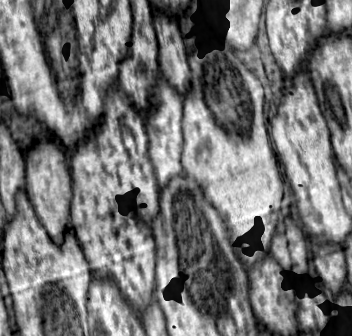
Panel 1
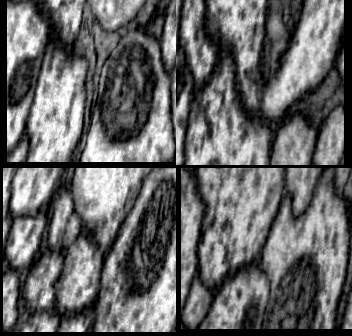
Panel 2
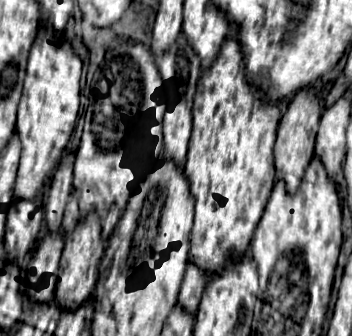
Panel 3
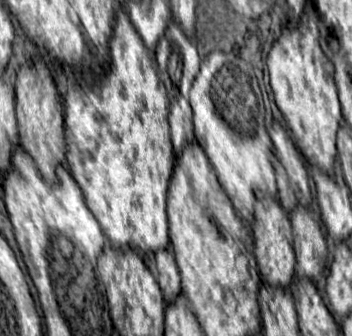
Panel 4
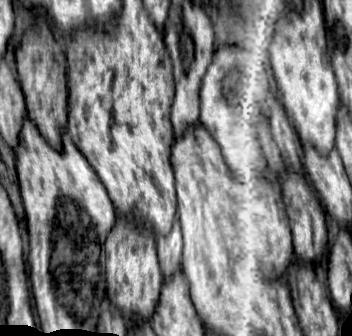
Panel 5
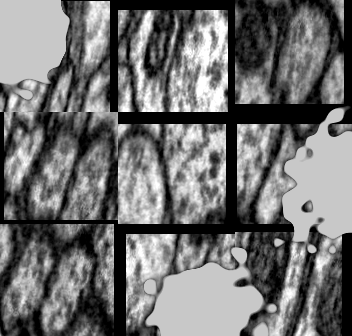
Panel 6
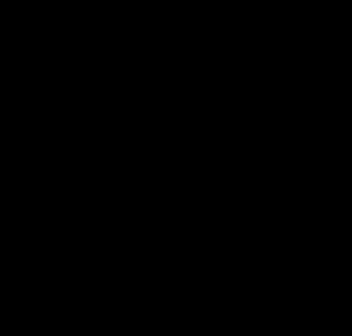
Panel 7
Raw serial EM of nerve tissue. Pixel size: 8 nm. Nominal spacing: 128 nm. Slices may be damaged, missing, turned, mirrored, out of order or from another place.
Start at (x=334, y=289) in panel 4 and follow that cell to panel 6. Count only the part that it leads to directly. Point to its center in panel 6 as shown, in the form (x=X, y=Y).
(x=0, y=245)

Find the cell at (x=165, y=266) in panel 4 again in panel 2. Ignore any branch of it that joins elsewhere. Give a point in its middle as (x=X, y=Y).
(x=198, y=302)

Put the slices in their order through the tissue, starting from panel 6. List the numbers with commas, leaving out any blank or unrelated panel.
6, 5, 4, 3, 2, 1

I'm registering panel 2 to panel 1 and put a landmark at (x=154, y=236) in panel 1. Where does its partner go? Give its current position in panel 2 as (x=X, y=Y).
(x=201, y=230)

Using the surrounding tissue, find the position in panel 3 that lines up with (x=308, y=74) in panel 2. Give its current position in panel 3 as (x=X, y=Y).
(x=318, y=78)

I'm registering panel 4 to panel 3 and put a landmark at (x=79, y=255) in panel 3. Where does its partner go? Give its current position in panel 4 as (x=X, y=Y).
(x=276, y=255)

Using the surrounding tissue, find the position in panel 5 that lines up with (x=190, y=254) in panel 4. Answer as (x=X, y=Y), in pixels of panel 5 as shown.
(x=187, y=242)

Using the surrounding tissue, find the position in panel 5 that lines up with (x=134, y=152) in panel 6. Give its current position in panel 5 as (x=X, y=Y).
(x=203, y=133)

